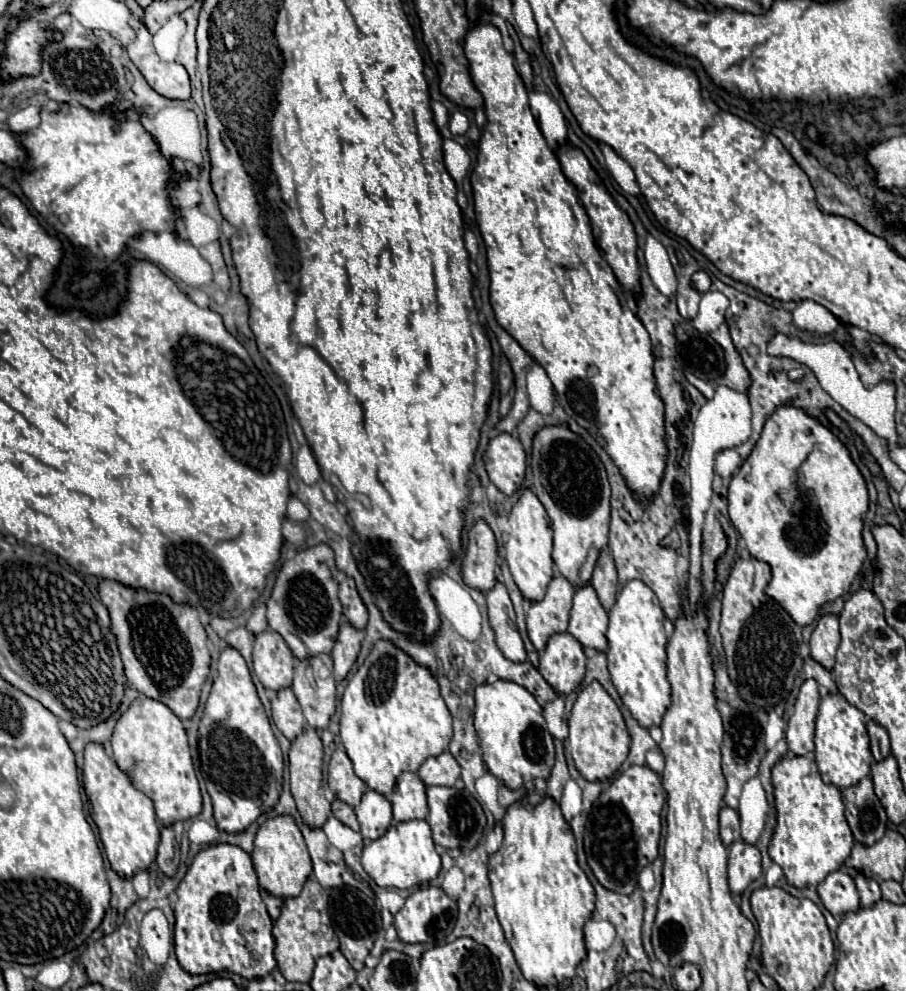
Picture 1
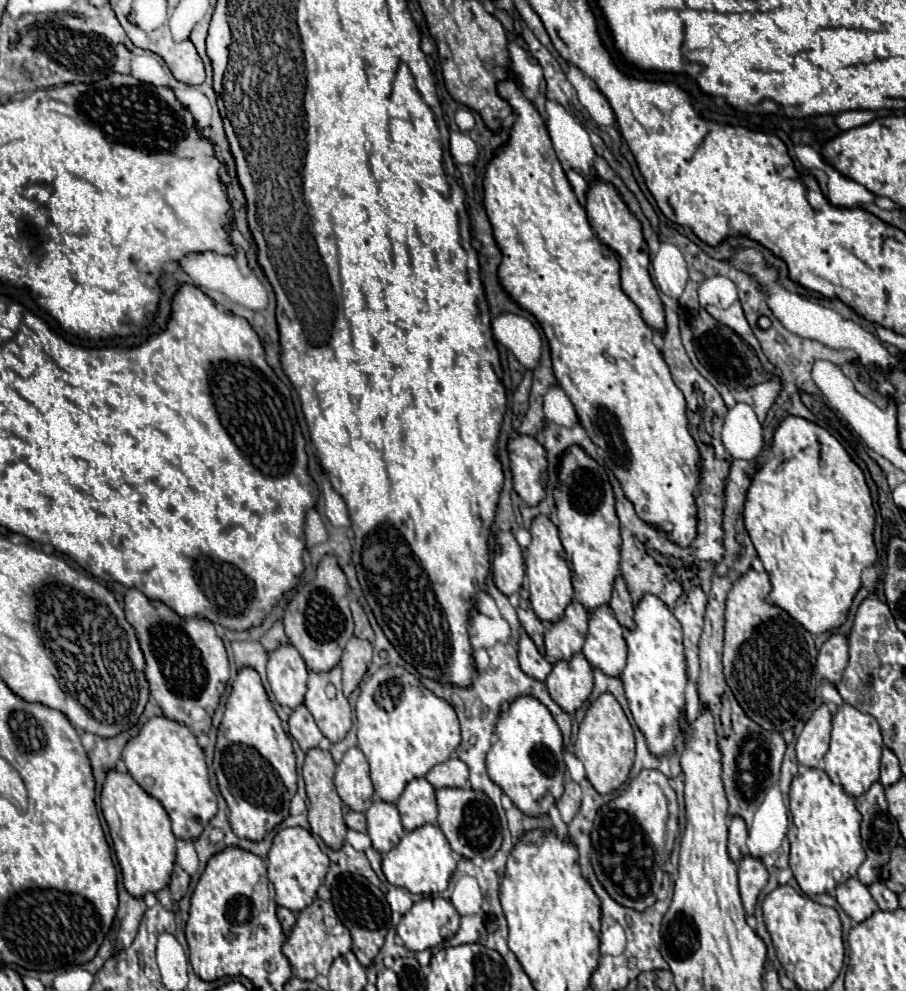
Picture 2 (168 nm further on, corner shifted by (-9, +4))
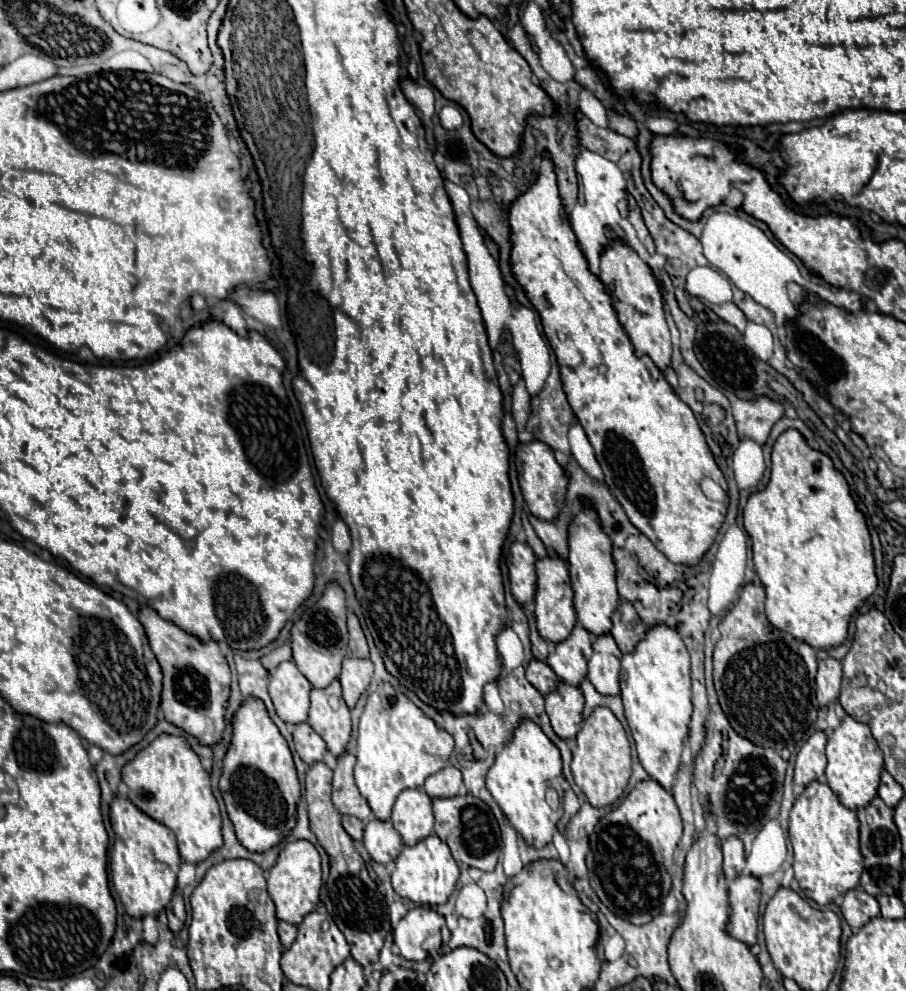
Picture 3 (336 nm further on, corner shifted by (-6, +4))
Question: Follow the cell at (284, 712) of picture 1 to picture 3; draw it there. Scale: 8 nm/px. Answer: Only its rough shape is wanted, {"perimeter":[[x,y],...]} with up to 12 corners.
{"perimeter":[[307,722],[295,724],[293,742],[307,764],[327,750]]}

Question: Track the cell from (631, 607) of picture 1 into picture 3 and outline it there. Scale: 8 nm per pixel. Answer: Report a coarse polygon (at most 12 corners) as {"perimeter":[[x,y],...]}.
{"perimeter":[[653,624],[621,658],[639,760],[671,790],[691,720],[689,652]]}

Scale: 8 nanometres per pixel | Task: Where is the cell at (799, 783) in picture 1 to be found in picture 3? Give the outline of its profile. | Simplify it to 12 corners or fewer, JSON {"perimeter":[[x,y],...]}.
{"perimeter":[[825,782],[789,818],[795,880],[819,906],[859,884],[859,820]]}

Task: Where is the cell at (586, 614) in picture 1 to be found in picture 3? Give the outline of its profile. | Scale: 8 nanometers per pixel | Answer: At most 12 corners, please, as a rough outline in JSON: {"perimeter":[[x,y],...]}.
{"perimeter":[[609,632],[595,636],[587,678],[619,694],[621,650]]}

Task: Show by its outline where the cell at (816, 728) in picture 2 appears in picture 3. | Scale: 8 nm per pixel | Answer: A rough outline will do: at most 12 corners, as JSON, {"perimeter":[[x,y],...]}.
{"perimeter":[[813,732],[795,760],[795,784],[825,780],[825,732]]}

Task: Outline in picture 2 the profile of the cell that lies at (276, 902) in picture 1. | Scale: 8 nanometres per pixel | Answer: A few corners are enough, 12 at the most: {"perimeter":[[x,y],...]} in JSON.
{"perimeter":[[278,906],[278,920],[284,932],[290,934],[296,914]]}

